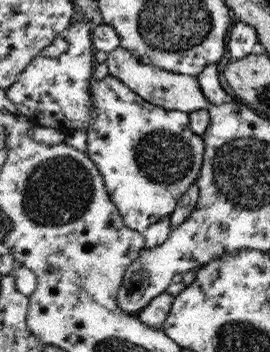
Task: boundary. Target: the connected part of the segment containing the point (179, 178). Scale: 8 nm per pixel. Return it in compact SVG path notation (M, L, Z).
M112 74L105 77L103 80L98 80L92 84L94 92L94 125L90 128L88 136L89 154L94 161L99 165L101 172L104 173L106 184L108 185L109 194L112 196L112 201L121 209L122 215L126 223L133 229L139 232L147 232L149 228L161 222L164 218L176 209L177 201L183 196L183 193L200 178L200 172L203 170L204 162L204 137L198 133L194 133L191 129L191 117L188 112L181 112L175 109L166 109L161 105L153 104L145 100L144 96L135 92L124 80L113 76Z

